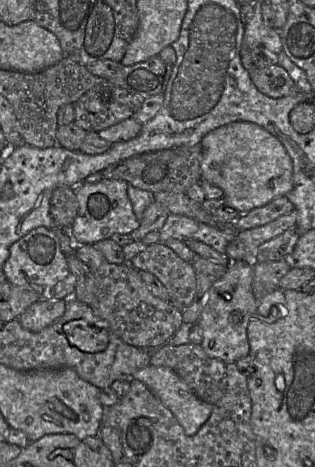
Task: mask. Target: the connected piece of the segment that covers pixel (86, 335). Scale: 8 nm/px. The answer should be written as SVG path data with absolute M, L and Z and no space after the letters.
M72 320L63 326L68 343L83 353L98 353L108 345L106 329L100 329L85 320Z

